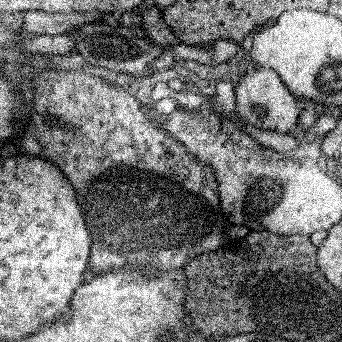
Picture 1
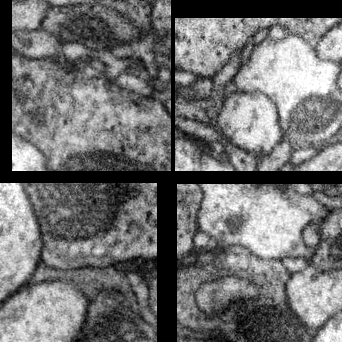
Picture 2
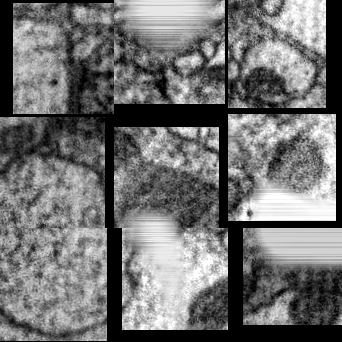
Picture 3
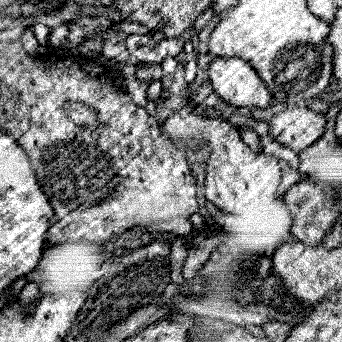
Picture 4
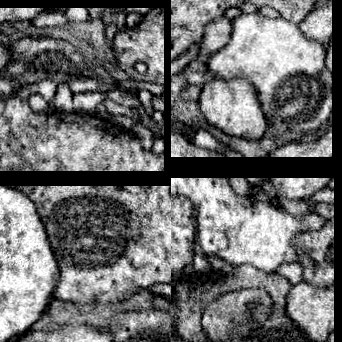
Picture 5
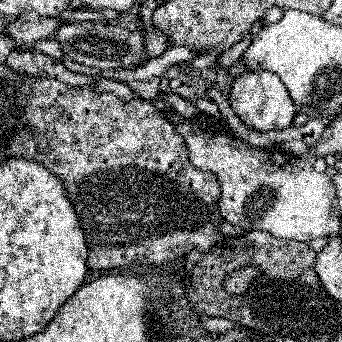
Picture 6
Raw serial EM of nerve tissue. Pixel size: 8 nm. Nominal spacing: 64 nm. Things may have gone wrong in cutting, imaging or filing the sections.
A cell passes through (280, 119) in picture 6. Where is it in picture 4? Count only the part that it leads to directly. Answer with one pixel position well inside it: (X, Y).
(235, 81)

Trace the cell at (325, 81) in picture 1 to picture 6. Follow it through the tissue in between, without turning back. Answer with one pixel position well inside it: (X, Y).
(312, 59)

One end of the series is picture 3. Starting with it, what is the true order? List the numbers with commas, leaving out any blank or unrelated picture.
3, 1, 6, 2, 5, 4

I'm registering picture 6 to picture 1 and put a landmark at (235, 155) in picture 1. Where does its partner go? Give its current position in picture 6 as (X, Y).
(234, 155)

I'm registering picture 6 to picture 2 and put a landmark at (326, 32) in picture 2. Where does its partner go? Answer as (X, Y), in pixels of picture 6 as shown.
(326, 5)

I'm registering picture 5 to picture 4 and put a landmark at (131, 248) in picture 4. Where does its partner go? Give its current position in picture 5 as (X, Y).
(137, 308)

